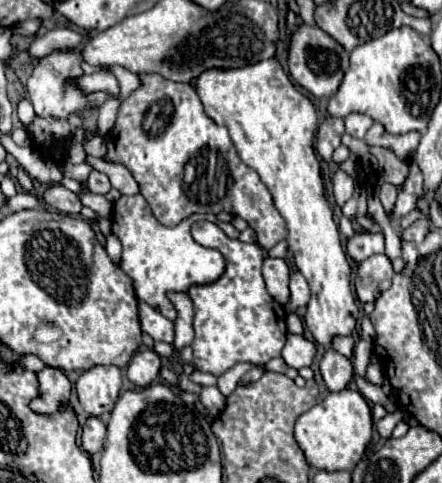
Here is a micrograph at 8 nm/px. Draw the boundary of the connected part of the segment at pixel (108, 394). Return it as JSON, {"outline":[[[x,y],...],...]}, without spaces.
{"outline":[[[93,367],[81,373],[75,383],[81,407],[95,417],[111,413],[121,389],[121,371],[117,367]]]}

